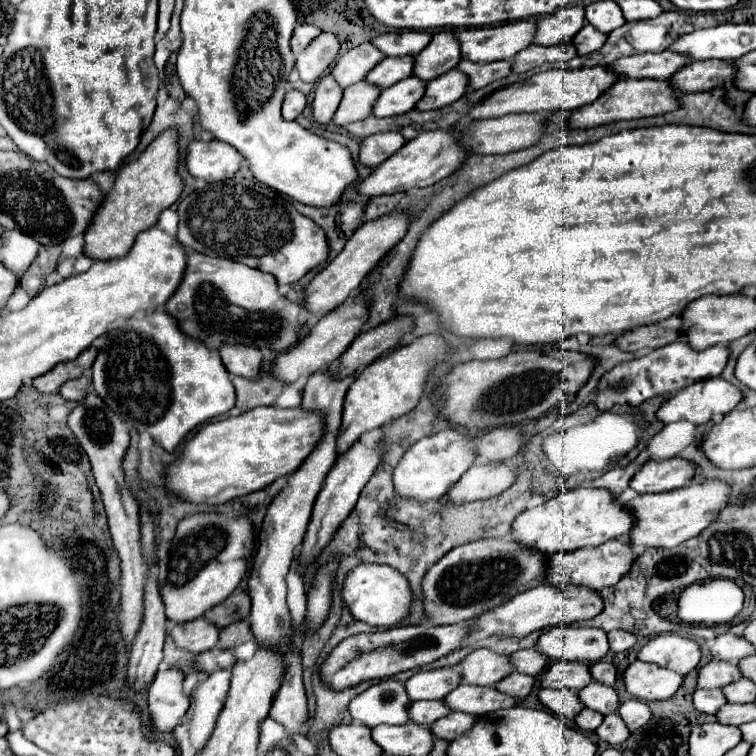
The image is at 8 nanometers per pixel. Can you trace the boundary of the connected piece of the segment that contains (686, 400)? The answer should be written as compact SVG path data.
M718 376L712 380L700 380L690 388L680 390L676 396L666 400L658 408L656 418L662 424L678 420L706 424L710 422L712 414L728 414L738 406L740 400L742 400L740 390Z

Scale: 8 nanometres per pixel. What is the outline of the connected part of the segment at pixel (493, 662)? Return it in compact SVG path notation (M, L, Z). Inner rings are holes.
M486 648L470 652L458 664L458 668L462 674L462 684L474 684L474 686L492 686L512 672L508 656L496 654Z

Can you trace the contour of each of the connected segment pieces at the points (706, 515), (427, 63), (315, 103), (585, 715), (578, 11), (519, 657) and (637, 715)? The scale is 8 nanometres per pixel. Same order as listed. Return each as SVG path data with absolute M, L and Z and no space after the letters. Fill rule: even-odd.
M712 480L704 484L688 484L674 492L664 494L642 494L624 506L634 516L632 532L628 532L626 540L632 548L674 548L688 538L698 536L728 504L730 488L724 482Z
M438 32L434 34L432 44L428 44L428 48L424 48L420 56L416 56L416 68L412 74L428 82L456 68L460 58L462 56L460 56L460 46L456 36L452 32Z
M328 74L324 76L316 90L314 90L314 100L312 100L312 116L318 124L328 124L342 100L342 88L336 84L336 80Z
M582 708L580 714L576 716L576 726L578 726L580 730L594 732L594 730L602 724L602 720L604 720L604 716L602 716L600 712L592 712L592 710L588 710L588 708Z
M568 6L552 16L542 16L536 26L534 42L540 46L554 46L566 44L574 38L574 34L584 26L584 8L582 6Z
M534 648L530 650L518 650L514 654L510 654L510 660L514 664L514 670L516 672L522 672L522 674L530 674L530 676L536 676L544 670L548 658L540 652L536 652Z
M626 700L618 708L618 714L624 718L628 730L636 730L636 726L644 726L652 716L650 708L642 700Z

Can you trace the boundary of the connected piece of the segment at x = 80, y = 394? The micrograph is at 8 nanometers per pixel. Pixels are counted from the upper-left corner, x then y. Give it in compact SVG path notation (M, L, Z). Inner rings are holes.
M82 376L82 378L76 378L76 380L68 380L66 384L62 384L60 386L60 396L64 398L64 400L76 400L76 402L80 402L82 398L84 398L84 394L90 390L90 378L86 378L86 376Z

